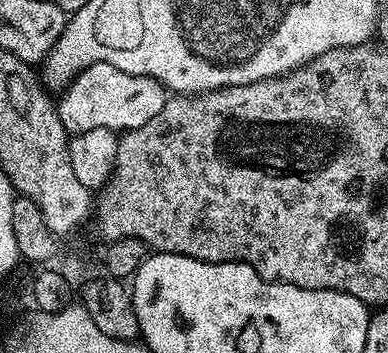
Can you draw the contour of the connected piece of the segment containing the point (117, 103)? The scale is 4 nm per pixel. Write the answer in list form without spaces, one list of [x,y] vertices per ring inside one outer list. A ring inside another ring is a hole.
[[[95,63],[81,70],[65,86],[60,97],[56,102],[59,119],[67,132],[76,135],[96,129],[128,131],[143,127],[143,123],[155,119],[155,115],[163,111],[167,90],[154,77],[131,75],[127,71],[119,71],[119,67],[111,67],[111,63]]]

